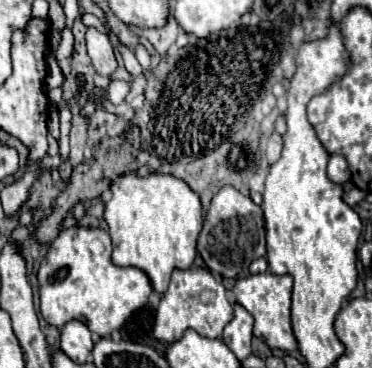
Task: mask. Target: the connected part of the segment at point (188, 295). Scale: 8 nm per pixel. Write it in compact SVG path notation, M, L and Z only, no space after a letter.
M190 268L190 270L174 270L170 286L160 300L154 324L154 338L172 344L182 338L186 330L196 330L204 338L220 338L224 326L234 316L234 308L226 296L226 290L220 282L212 278L208 270Z

